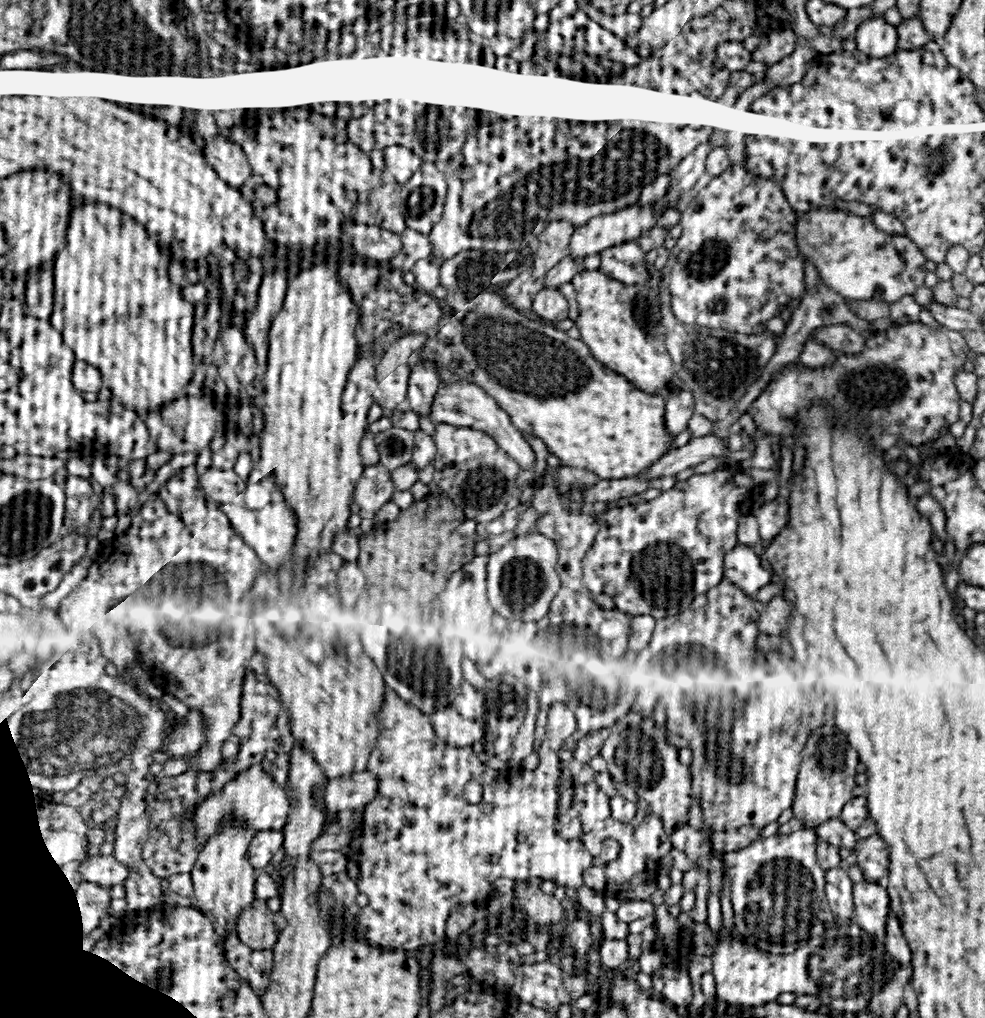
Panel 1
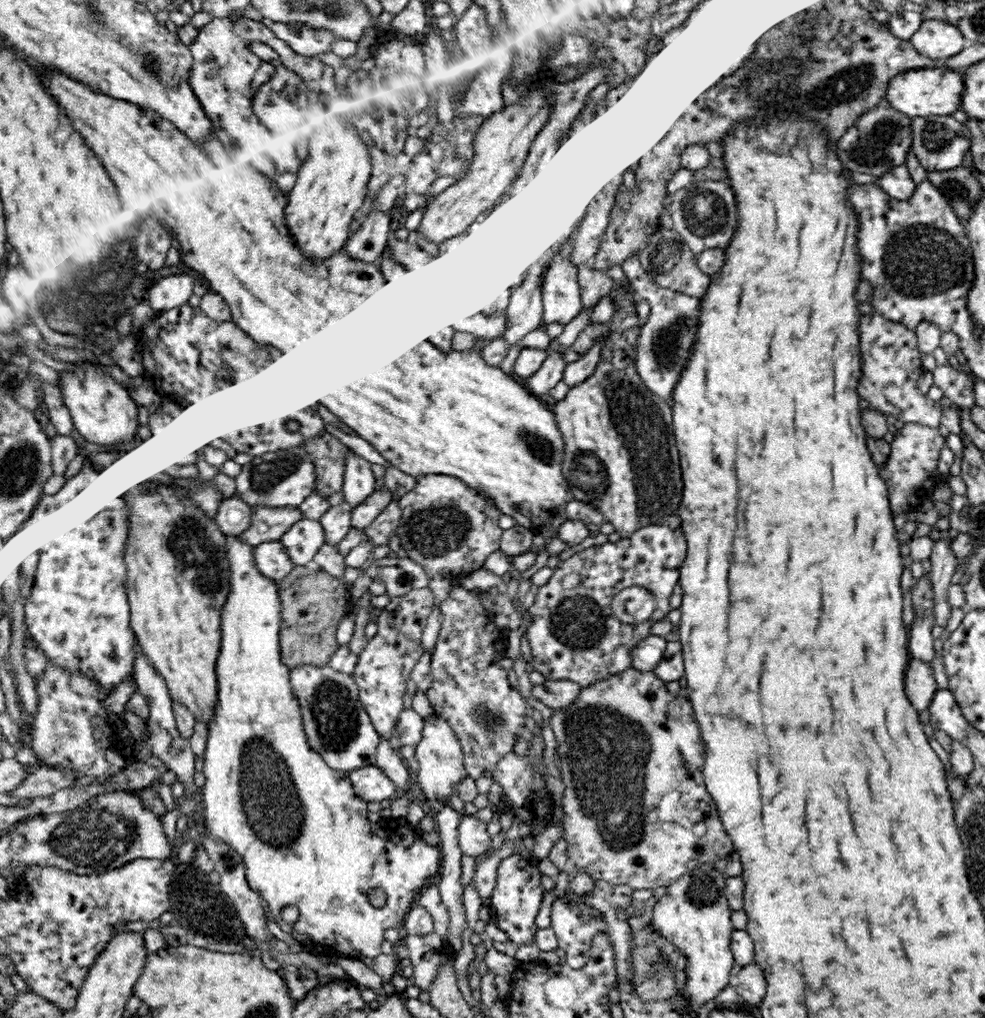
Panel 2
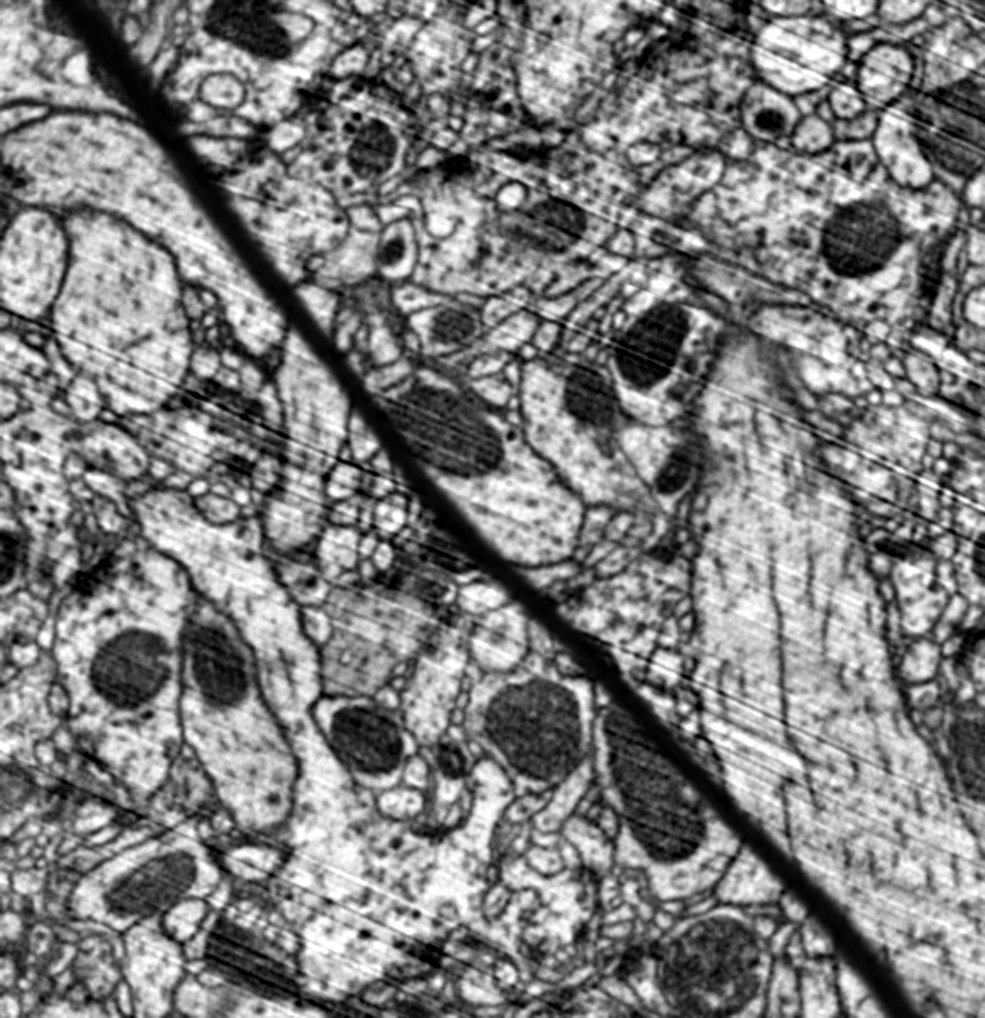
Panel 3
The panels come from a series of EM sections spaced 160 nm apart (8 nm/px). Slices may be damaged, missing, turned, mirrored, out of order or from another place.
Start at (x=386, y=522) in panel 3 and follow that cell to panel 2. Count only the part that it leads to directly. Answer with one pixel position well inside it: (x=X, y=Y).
(x=338, y=520)

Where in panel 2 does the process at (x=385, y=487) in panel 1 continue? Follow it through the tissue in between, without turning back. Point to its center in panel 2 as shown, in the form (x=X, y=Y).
(x=304, y=540)

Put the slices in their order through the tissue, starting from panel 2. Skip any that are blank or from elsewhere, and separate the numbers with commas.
2, 3, 1

